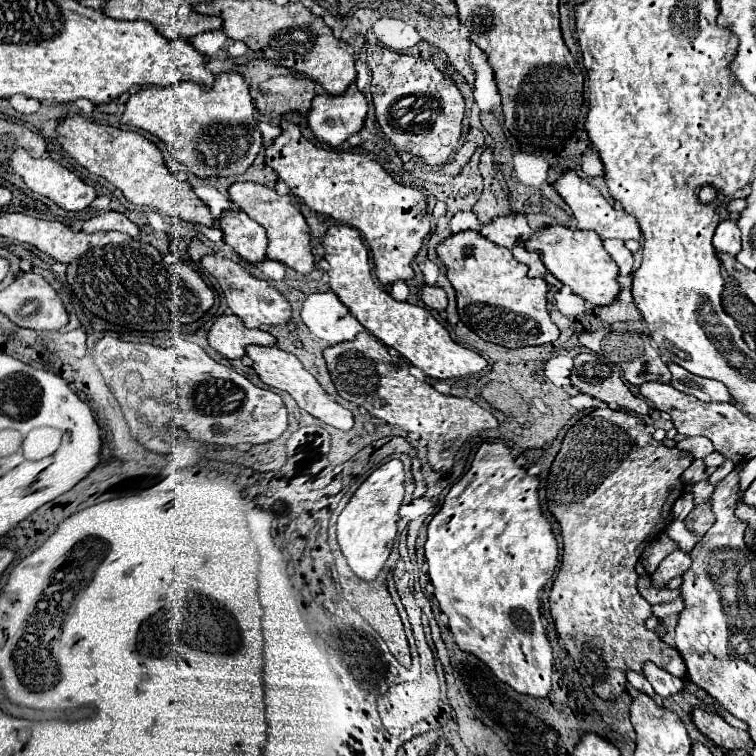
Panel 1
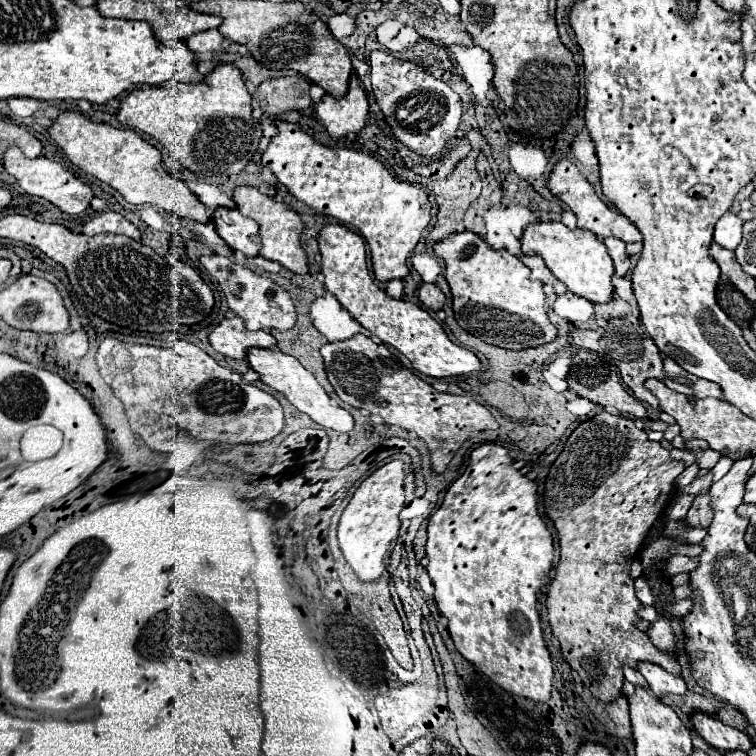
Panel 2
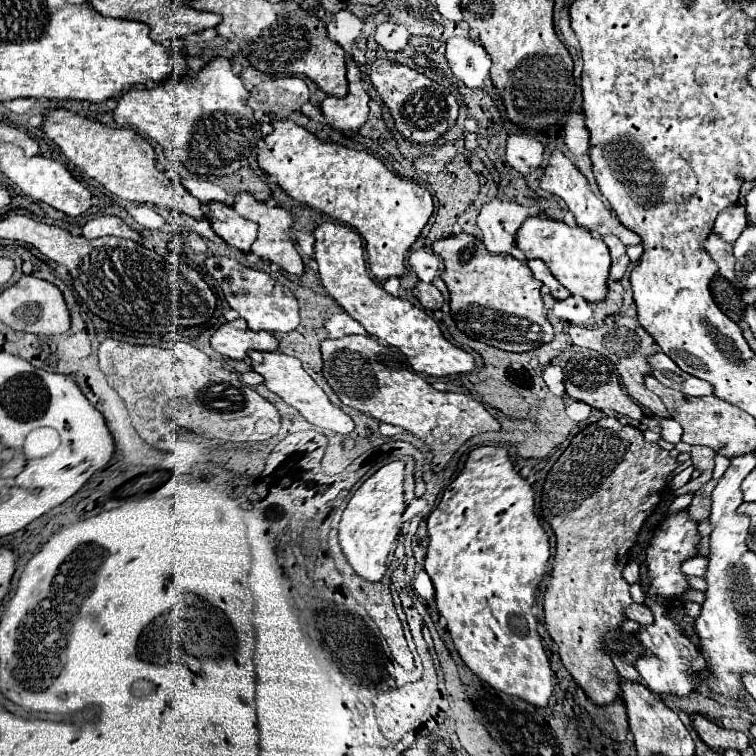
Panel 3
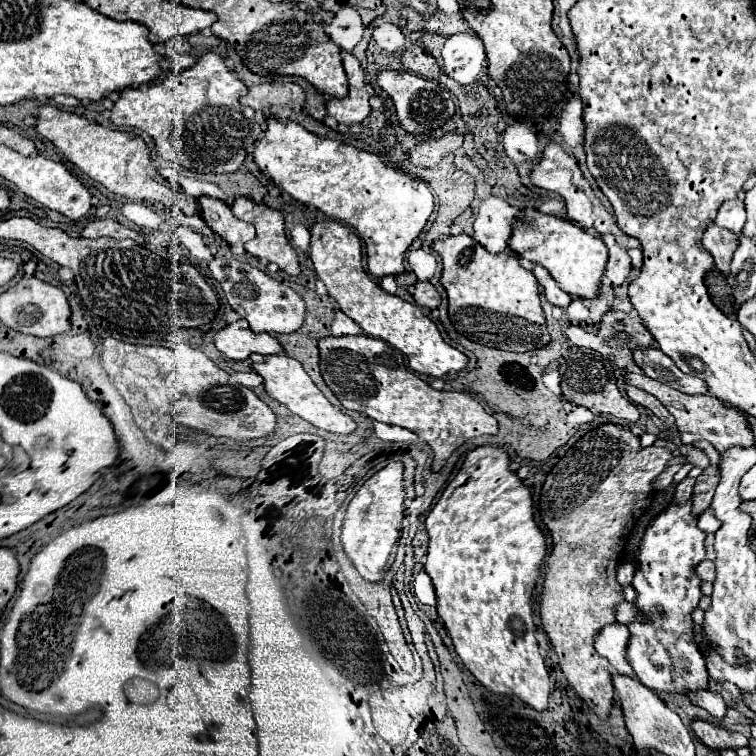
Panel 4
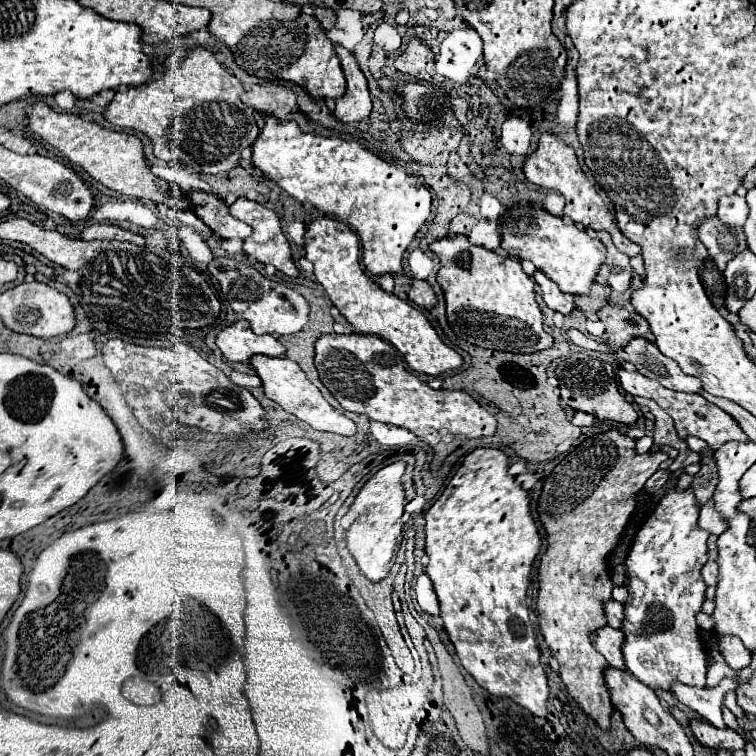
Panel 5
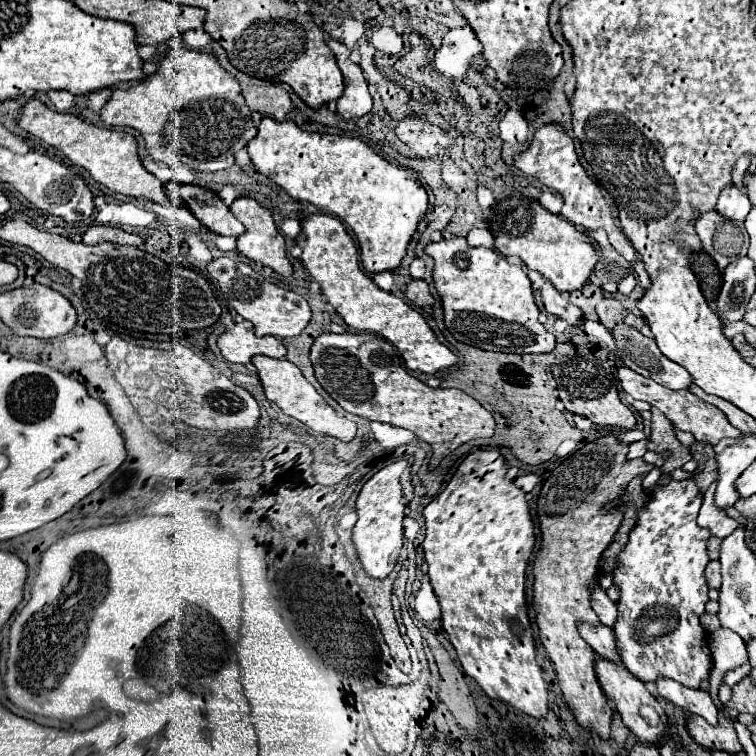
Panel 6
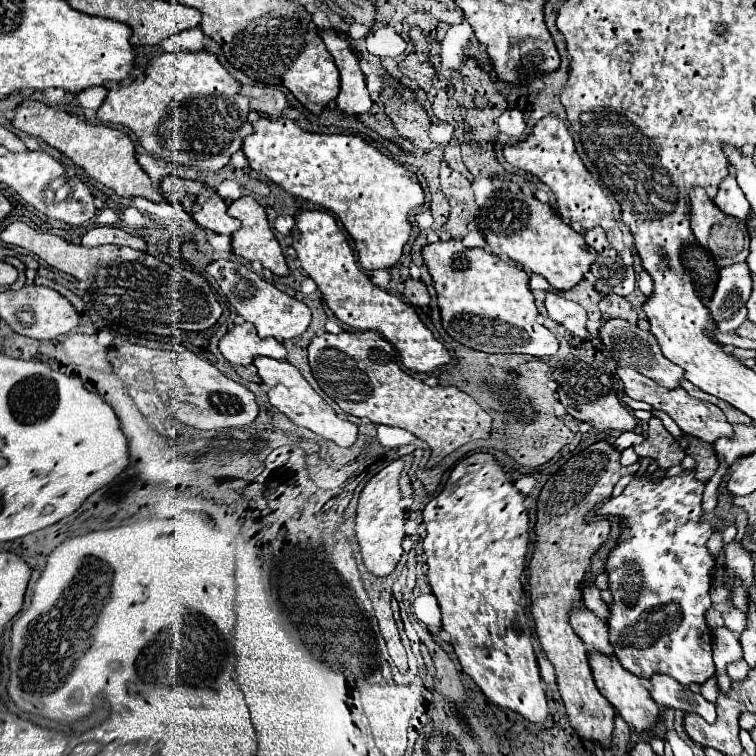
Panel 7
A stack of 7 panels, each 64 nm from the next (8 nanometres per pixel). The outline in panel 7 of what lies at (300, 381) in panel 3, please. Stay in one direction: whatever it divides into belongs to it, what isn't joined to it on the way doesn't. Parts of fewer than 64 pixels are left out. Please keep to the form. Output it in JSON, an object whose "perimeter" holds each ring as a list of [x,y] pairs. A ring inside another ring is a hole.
{"perimeter":[[[256,356],[254,366],[258,368],[258,376],[262,378],[262,384],[268,386],[266,394],[270,398],[270,404],[274,408],[278,408],[282,414],[286,414],[290,420],[294,420],[298,426],[304,426],[304,428],[312,430],[314,434],[336,442],[338,446],[352,446],[356,442],[358,426],[352,424],[350,420],[340,420],[336,416],[336,412],[324,402],[324,398],[318,396],[316,390],[304,380],[300,370],[296,366],[292,366],[288,360],[278,362],[274,358]]]}

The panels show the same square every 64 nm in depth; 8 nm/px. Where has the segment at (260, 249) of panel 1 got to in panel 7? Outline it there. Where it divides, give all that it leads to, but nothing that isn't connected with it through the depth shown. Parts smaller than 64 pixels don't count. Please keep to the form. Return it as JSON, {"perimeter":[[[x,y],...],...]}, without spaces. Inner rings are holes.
{"perimeter":[[[170,174],[160,182],[160,190],[168,200],[174,200],[182,210],[186,210],[202,228],[226,236],[240,230],[240,220],[226,212],[228,206],[210,186]]]}

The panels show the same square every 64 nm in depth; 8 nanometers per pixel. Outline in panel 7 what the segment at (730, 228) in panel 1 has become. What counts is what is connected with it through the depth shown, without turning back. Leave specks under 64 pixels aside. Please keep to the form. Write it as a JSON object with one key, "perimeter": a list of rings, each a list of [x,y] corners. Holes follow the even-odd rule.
{"perimeter":[[[728,176],[726,180],[722,180],[720,190],[716,194],[714,204],[728,216],[734,216],[738,220],[746,220],[746,216],[750,214],[750,204],[744,196],[744,192],[740,190],[738,182],[734,176]]]}

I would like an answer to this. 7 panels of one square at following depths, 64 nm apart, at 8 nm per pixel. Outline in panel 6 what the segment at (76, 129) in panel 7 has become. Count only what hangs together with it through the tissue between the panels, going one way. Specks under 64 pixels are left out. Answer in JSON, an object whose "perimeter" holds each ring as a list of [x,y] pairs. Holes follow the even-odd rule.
{"perimeter":[[[28,100],[28,104],[22,110],[18,124],[22,130],[42,138],[46,144],[64,152],[64,156],[68,156],[74,164],[86,168],[96,182],[104,184],[112,192],[152,200],[152,202],[162,204],[162,206],[170,204],[168,194],[166,194],[166,184],[160,182],[158,178],[154,178],[142,166],[140,156],[138,156],[138,142],[132,134],[98,128],[94,124],[84,122],[82,118],[78,118],[74,114],[54,112],[54,110],[46,108],[46,104],[40,100]]]}

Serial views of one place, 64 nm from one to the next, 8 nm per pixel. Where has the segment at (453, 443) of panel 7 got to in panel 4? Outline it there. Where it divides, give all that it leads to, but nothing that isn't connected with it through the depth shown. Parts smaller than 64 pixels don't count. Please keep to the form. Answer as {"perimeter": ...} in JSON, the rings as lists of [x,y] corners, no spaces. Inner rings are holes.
{"perimeter":[[[328,336],[318,342],[320,370],[328,388],[348,410],[366,414],[372,420],[396,424],[414,432],[432,452],[432,470],[438,472],[450,454],[468,438],[498,434],[498,422],[482,404],[464,392],[438,392],[404,364],[404,356],[390,344],[370,336]]]}

